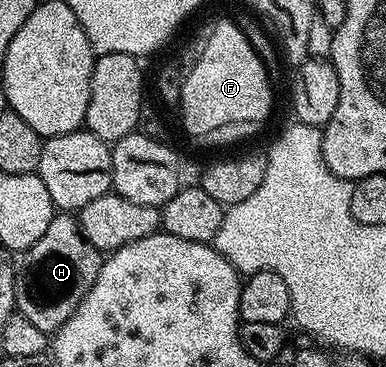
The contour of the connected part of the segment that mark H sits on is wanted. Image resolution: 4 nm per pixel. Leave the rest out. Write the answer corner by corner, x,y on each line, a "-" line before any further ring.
72,214
53,215
46,234
23,253
24,268
16,268
16,311
22,313
38,330
54,334
78,310
82,298
94,286
102,263
102,254
82,234
80,221

